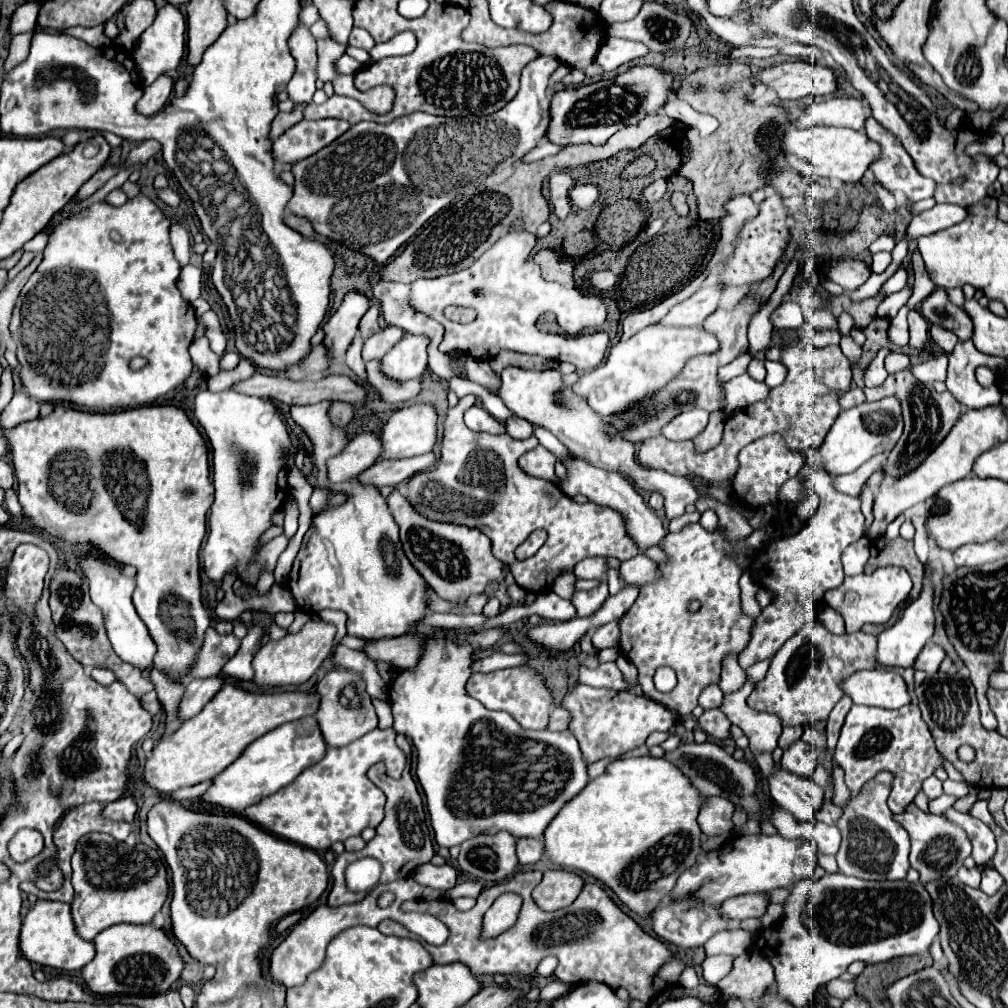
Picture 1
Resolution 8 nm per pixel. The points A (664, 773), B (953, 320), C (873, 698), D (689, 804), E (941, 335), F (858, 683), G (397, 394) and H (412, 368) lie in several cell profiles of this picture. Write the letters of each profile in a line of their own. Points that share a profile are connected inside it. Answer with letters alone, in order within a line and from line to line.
A D
B
C F
E
G
H

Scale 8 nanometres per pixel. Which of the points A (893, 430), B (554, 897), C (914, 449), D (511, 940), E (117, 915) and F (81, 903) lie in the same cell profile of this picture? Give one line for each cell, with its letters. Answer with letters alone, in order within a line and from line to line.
A
B
C
D
E F

